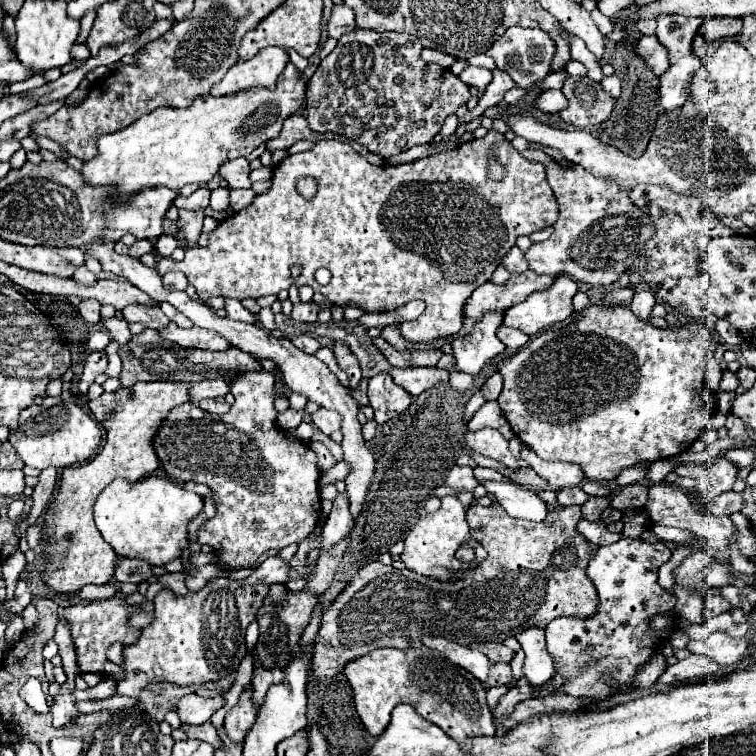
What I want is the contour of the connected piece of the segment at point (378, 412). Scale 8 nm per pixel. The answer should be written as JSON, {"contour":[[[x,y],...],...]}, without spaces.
{"contour":[[[379,372],[369,380],[369,404],[379,424],[401,414],[411,404],[411,394],[397,386],[389,372]]]}

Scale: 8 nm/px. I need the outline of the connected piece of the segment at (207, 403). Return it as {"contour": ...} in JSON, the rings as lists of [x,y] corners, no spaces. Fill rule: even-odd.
{"contour":[[[201,400],[201,402],[199,402],[199,408],[203,408],[205,412],[211,412],[211,414],[227,414],[231,406],[229,406],[227,402],[217,402],[217,400]]]}

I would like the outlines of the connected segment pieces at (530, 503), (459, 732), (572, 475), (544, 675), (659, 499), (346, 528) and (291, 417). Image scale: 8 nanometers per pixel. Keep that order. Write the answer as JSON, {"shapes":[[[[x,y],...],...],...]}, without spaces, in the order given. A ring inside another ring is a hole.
{"shapes":[[[[485,480],[481,484],[485,486],[487,494],[495,496],[497,504],[501,504],[501,508],[513,518],[541,522],[547,516],[545,502],[535,492],[531,492],[527,488],[521,488],[515,482],[509,482],[509,480],[501,480],[501,482]]],[[[427,646],[411,650],[373,650],[345,666],[345,674],[353,688],[355,710],[371,736],[383,734],[391,710],[401,702],[411,704],[419,716],[443,728],[459,744],[465,744],[475,736],[495,736],[493,716],[485,702],[483,684],[437,650]]],[[[527,446],[521,448],[521,460],[525,460],[555,490],[561,490],[565,486],[575,486],[575,484],[579,484],[583,480],[583,472],[581,472],[581,468],[577,464],[545,462],[531,448],[527,448]]],[[[527,628],[515,638],[525,652],[523,676],[529,680],[529,684],[545,684],[555,674],[553,658],[545,646],[545,632],[541,628]]],[[[655,484],[649,488],[649,498],[645,502],[645,512],[649,516],[649,520],[653,524],[661,524],[661,526],[677,526],[677,528],[685,528],[689,532],[693,532],[695,536],[699,536],[709,552],[713,554],[713,558],[725,566],[731,568],[729,558],[731,558],[731,546],[729,546],[729,538],[735,534],[735,526],[727,516],[713,516],[707,512],[701,512],[699,508],[695,508],[689,500],[689,496],[685,492],[681,492],[677,486],[673,484]]],[[[339,494],[333,502],[333,510],[323,526],[321,532],[321,548],[331,550],[335,548],[343,538],[349,536],[353,528],[353,516],[349,512],[349,500],[345,494]]],[[[288,409],[287,412],[279,413],[277,415],[277,423],[282,429],[296,429],[296,427],[303,421],[305,411],[294,411]]]]}

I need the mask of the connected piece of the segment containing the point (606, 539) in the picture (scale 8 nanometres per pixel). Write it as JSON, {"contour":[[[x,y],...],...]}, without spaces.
{"contour":[[[581,520],[577,524],[577,530],[593,544],[597,546],[605,546],[611,542],[617,542],[621,536],[615,532],[609,532],[609,528],[603,522],[589,522],[589,520]]]}

